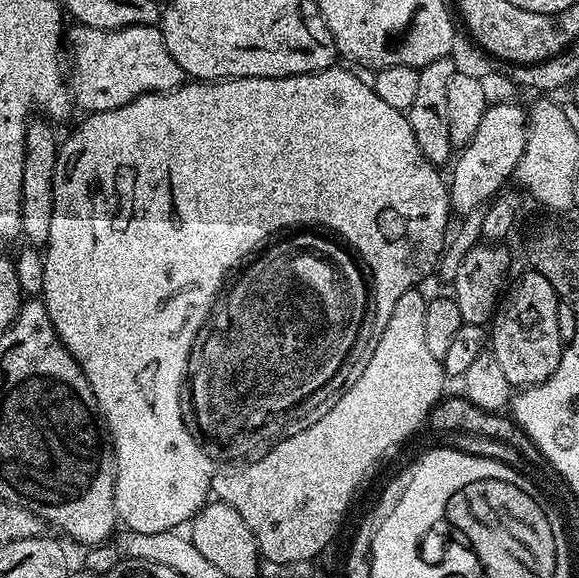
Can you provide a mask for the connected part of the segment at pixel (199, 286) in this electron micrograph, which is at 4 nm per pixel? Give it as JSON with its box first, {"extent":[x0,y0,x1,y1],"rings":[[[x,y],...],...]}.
{"extent":[40,65,452,533],"rings":[[[335,65],[323,71],[314,71],[311,75],[289,75],[279,79],[224,79],[221,81],[186,81],[182,86],[174,91],[156,91],[152,95],[141,95],[136,97],[128,105],[120,105],[120,109],[111,111],[96,111],[85,116],[86,120],[71,133],[67,139],[61,140],[58,149],[58,160],[56,161],[56,173],[54,174],[54,212],[52,213],[52,229],[48,233],[48,241],[44,248],[46,260],[42,263],[42,292],[40,298],[48,309],[48,317],[60,337],[60,341],[72,353],[72,357],[80,365],[84,377],[88,377],[88,385],[92,385],[92,393],[98,402],[98,409],[101,418],[104,420],[105,430],[114,448],[114,510],[123,528],[135,531],[136,533],[160,533],[161,531],[172,531],[189,524],[194,516],[206,506],[211,498],[210,482],[216,470],[216,464],[210,460],[210,455],[205,451],[207,448],[196,438],[195,432],[189,426],[182,427],[182,403],[184,407],[184,373],[190,369],[190,344],[196,337],[198,328],[210,310],[214,308],[216,293],[222,288],[222,276],[226,275],[226,266],[230,263],[239,263],[246,255],[247,251],[254,250],[255,246],[262,243],[272,233],[276,233],[279,227],[296,225],[297,223],[319,223],[328,229],[336,229],[346,240],[351,248],[356,252],[357,258],[368,268],[369,278],[372,280],[372,319],[374,315],[375,336],[384,333],[388,325],[388,317],[392,317],[392,308],[396,306],[398,298],[409,291],[417,288],[419,281],[424,277],[435,274],[438,260],[442,258],[443,250],[448,242],[448,230],[446,226],[450,223],[452,208],[450,206],[450,188],[444,175],[441,175],[439,168],[420,153],[420,145],[416,145],[416,136],[412,134],[412,125],[409,118],[403,112],[392,109],[380,97],[376,97],[373,86],[366,83],[358,75],[353,75],[350,71],[345,71],[341,65]]]}

